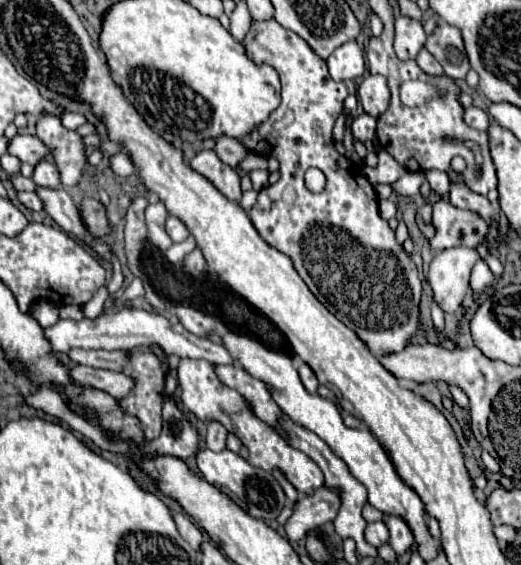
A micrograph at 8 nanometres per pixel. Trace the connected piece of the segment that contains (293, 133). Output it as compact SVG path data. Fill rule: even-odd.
M274 19L256 23L252 21L250 31L244 37L244 47L250 59L256 63L268 63L276 67L280 81L282 81L282 103L280 107L250 135L242 139L250 153L258 153L264 157L276 157L280 161L280 181L268 185L260 191L256 205L250 211L250 219L262 239L288 255L316 295L316 299L334 315L338 317L348 329L356 331L360 339L364 339L366 347L378 355L390 355L402 351L406 345L412 343L414 335L418 333L420 321L420 297L422 285L416 271L416 265L406 255L402 245L396 241L394 231L388 227L388 221L378 213L378 195L374 185L360 173L360 169L340 155L334 149L332 129L342 113L342 103L352 91L352 81L336 83L326 67L326 61L312 51L312 47L294 31L282 27ZM308 167L316 167L326 177L326 187L322 193L312 193L304 185L304 173Z

